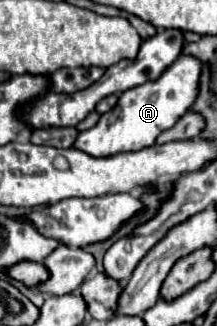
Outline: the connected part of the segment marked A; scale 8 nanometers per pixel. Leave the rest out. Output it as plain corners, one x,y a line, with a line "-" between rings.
179,56
157,80
145,82
137,88
125,90
119,96
119,102
109,112
101,114
99,122
81,132
77,140
73,142
73,148
83,150
91,156
105,158
119,152
133,152
155,144
155,138
171,128
195,102
197,90
199,90
199,72
201,62
193,56

